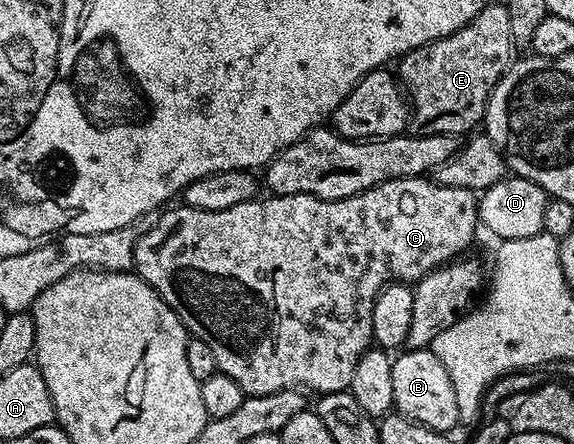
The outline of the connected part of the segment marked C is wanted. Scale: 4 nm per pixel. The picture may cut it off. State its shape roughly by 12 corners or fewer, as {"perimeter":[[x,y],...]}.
{"perimeter":[[476,192],[164,210],[134,270],[244,396],[348,390]]}

